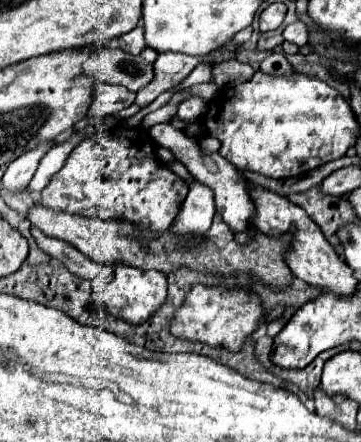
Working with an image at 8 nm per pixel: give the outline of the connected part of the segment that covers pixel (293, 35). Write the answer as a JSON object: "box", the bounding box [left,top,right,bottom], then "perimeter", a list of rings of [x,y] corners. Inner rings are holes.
{"box":[282,21,309,47],"perimeter":[[[301,21],[288,25],[282,35],[286,41],[293,42],[299,47],[304,46],[309,38],[309,27]]]}

